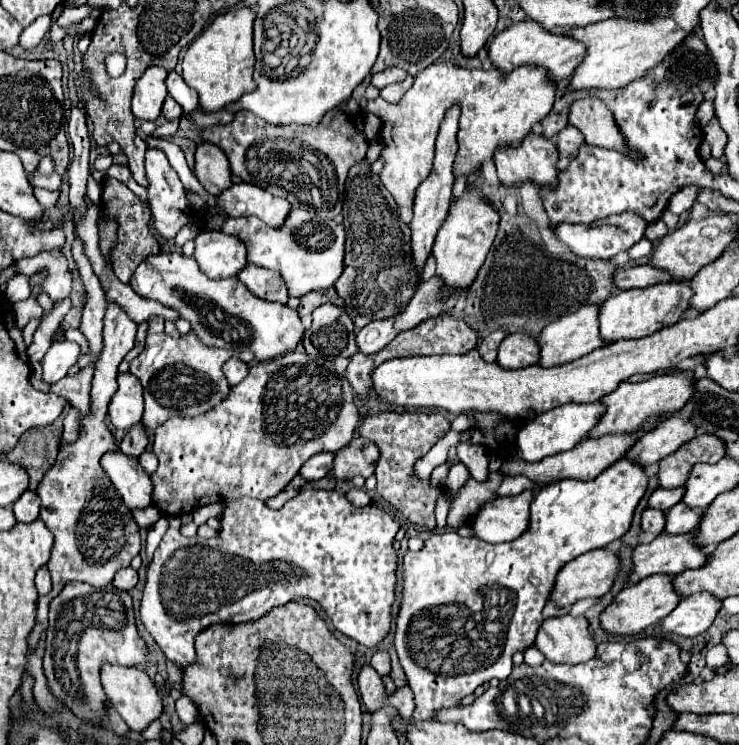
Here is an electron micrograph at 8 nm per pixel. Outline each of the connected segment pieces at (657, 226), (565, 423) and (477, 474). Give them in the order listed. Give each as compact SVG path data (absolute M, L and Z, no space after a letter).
M656 220L656 222L648 224L648 226L646 226L646 232L644 232L644 236L646 236L650 242L656 242L656 240L664 238L666 234L668 234L668 228L666 228L666 224L664 224L662 220Z
M592 402L592 404L564 404L558 408L552 408L548 412L542 412L528 420L516 434L516 446L518 446L518 456L526 462L538 462L546 456L570 450L580 442L582 438L588 436L590 428L600 420L602 416L602 404Z
M462 440L456 444L458 450L458 458L460 462L464 462L472 474L474 480L486 480L488 476L488 456L484 446L474 444L470 440Z

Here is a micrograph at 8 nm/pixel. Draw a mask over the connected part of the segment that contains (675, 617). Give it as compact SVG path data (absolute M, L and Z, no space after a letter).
M706 592L682 598L680 604L666 618L662 618L664 634L694 638L710 628L720 608L722 602Z

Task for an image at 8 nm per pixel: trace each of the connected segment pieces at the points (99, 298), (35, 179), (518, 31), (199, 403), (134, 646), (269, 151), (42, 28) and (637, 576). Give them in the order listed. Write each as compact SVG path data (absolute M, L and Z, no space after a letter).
M74 234L74 242L72 242L72 258L78 266L78 272L84 282L84 290L86 290L86 304L84 304L80 330L84 332L84 336L90 342L90 354L100 354L106 296L104 296L104 290L98 282L98 276L94 274L94 270L90 270L90 260L86 258L84 248L82 248L82 240L76 234Z
M52 174L52 176L32 176L30 184L36 188L48 188L48 190L56 190L62 184L62 176L60 174Z
M518 22L504 32L500 32L494 42L488 48L488 58L496 70L500 70L504 76L508 76L518 66L534 66L548 72L550 82L566 80L574 72L574 68L582 62L586 54L586 48L582 42L576 42L572 38L564 38L562 34L546 32L538 22Z
M148 318L148 336L146 336L146 346L138 358L130 362L128 372L134 374L142 388L144 388L144 416L142 424L148 430L154 430L156 426L164 424L172 416L198 416L204 414L206 410L212 410L218 402L222 402L228 396L228 382L222 374L222 364L232 356L232 350L222 350L222 348L206 348L202 346L194 334L184 334L180 340L174 340L164 334L164 320L162 318Z
M68 582L64 590L50 602L50 626L46 630L46 654L44 654L44 674L48 678L50 692L60 698L78 718L96 720L96 712L104 712L106 694L100 684L100 666L106 662L122 664L122 666L138 666L142 668L146 660L146 644L136 632L134 624L134 608L132 596L114 588L112 584L106 588L96 588L84 582Z
M346 104L330 110L316 130L308 126L276 128L248 110L240 110L230 124L204 128L202 140L220 146L226 152L232 174L250 184L262 186L272 196L286 198L294 208L304 208L304 178L314 178L308 180L306 210L322 210L326 218L334 218L342 212L348 170L360 162L368 150L368 140L364 136L364 114L360 108L356 114L350 112Z
M40 16L40 18L36 18L20 34L20 44L18 46L24 48L24 50L34 50L40 44L40 40L44 38L44 34L50 30L50 26L52 26L52 16Z
M660 534L650 544L636 546L628 582L640 582L654 574L674 576L688 568L704 566L706 554L694 544L692 536L694 534Z

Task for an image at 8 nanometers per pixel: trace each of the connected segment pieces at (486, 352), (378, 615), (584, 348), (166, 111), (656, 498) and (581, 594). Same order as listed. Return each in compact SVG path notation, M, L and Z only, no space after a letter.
M492 332L488 334L482 344L478 346L478 352L482 354L482 358L486 358L486 362L494 362L496 360L496 350L498 350L498 342L502 342L506 334L504 332Z
M302 490L298 492L298 496L294 496L292 500L288 500L280 510L270 510L266 508L260 500L254 498L238 498L238 500L228 500L226 508L222 512L222 530L216 538L200 538L200 536L192 536L186 538L180 534L178 530L178 518L168 518L170 528L168 532L162 536L156 552L154 552L154 560L148 568L148 580L146 580L146 588L144 588L144 598L140 604L140 616L142 622L146 626L146 630L152 634L152 638L158 642L158 646L162 648L162 652L176 662L180 668L188 666L194 662L194 636L204 630L210 624L216 622L248 622L248 620L256 620L264 614L268 614L268 610L272 610L274 606L286 604L288 600L296 600L296 598L312 598L316 602L320 602L320 606L326 610L326 614L330 616L332 624L336 630L340 630L342 634L354 638L356 642L376 648L378 642L384 640L384 636L390 630L390 608L394 602L394 586L396 586L396 570L398 570L398 554L392 548L392 540L400 528L400 524L388 516L382 508L368 504L366 508L354 508L350 510L350 502L348 498L340 492L340 490Z
M582 306L580 310L566 314L554 322L550 322L538 336L538 346L540 346L540 366L562 366L568 364L570 360L578 360L584 354L590 354L592 350L604 346L600 334L598 334L598 306Z
M168 96L168 98L164 100L162 114L164 114L168 120L178 120L178 118L182 116L182 106L180 106L172 96Z
M682 486L680 488L672 488L672 490L656 488L650 494L650 498L648 498L648 508L656 508L656 510L664 510L666 512L668 508L672 508L674 504L680 502L682 494L684 494L684 488Z
M602 548L586 552L574 560L570 560L562 568L562 572L558 572L558 578L556 578L554 590L550 592L548 602L554 602L558 608L568 608L576 600L582 600L582 598L600 598L612 588L616 572L618 572L618 556L614 552L602 550Z

